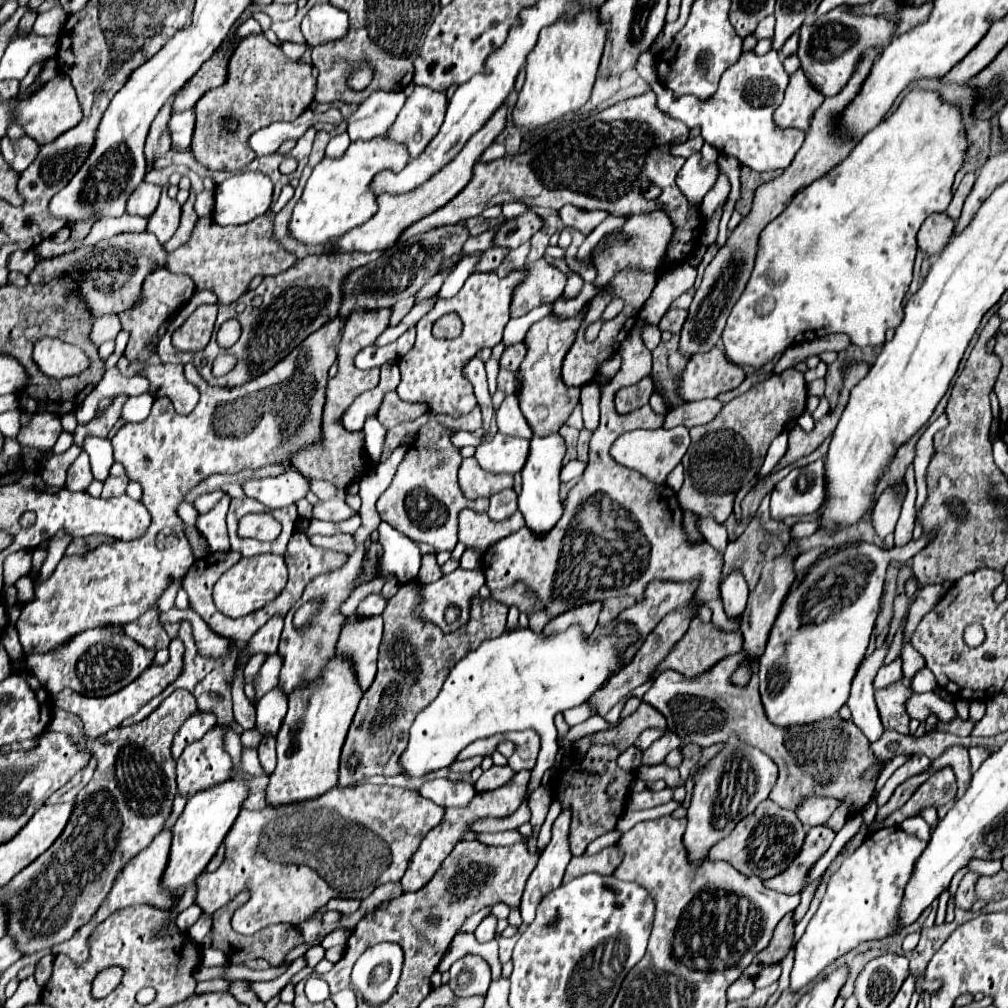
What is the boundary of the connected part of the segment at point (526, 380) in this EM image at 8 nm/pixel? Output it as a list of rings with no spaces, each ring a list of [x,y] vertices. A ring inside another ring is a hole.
[[[582,312],[568,318],[568,320],[558,320],[556,316],[546,316],[544,320],[536,322],[528,334],[526,334],[526,348],[528,354],[518,370],[518,378],[522,382],[522,394],[520,394],[520,410],[524,418],[528,420],[532,432],[536,436],[548,436],[560,430],[560,426],[568,420],[576,404],[580,402],[580,388],[576,386],[566,386],[560,378],[560,366],[562,358],[568,352],[568,348],[574,342],[576,330],[582,322]]]

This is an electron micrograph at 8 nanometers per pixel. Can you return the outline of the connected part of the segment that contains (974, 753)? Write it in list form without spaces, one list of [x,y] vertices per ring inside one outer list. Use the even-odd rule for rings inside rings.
[[[972,746],[972,748],[968,748],[968,752],[970,752],[970,760],[972,760],[972,770],[978,770],[980,764],[986,760],[988,750],[982,746]]]

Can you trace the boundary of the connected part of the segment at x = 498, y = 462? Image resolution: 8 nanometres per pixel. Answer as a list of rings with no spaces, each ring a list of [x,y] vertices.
[[[482,420],[482,444],[476,446],[474,458],[480,468],[492,474],[516,474],[522,470],[530,442],[526,438],[514,438],[496,432],[490,438],[490,420]]]

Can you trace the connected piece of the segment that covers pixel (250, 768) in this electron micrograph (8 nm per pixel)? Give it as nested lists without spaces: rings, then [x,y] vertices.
[[[244,748],[242,768],[244,768],[246,772],[250,772],[250,774],[258,774],[258,776],[264,772],[264,768],[262,768],[262,764],[260,764],[260,760],[258,760],[256,750],[246,750],[246,748]]]

